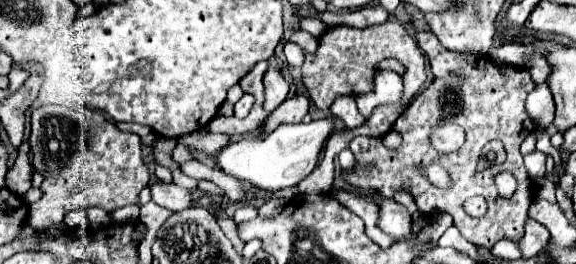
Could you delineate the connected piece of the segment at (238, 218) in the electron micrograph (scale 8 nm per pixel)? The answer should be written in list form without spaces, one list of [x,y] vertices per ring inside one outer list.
[[[242,205],[238,207],[234,214],[235,223],[242,223],[242,221],[250,221],[258,216],[258,209],[253,205]]]

